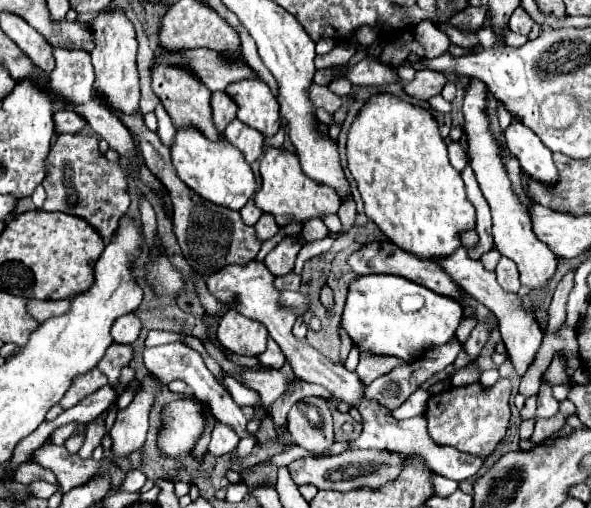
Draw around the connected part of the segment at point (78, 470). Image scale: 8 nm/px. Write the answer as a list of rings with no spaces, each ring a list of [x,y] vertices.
[[[44,444],[44,446],[36,448],[30,454],[30,460],[40,464],[46,470],[52,470],[64,492],[68,492],[80,484],[86,484],[98,472],[104,472],[104,474],[108,472],[112,476],[112,488],[118,488],[126,474],[124,468],[112,466],[106,458],[100,462],[96,462],[92,458],[82,460],[78,454],[70,454],[64,446],[56,446],[56,444]]]

